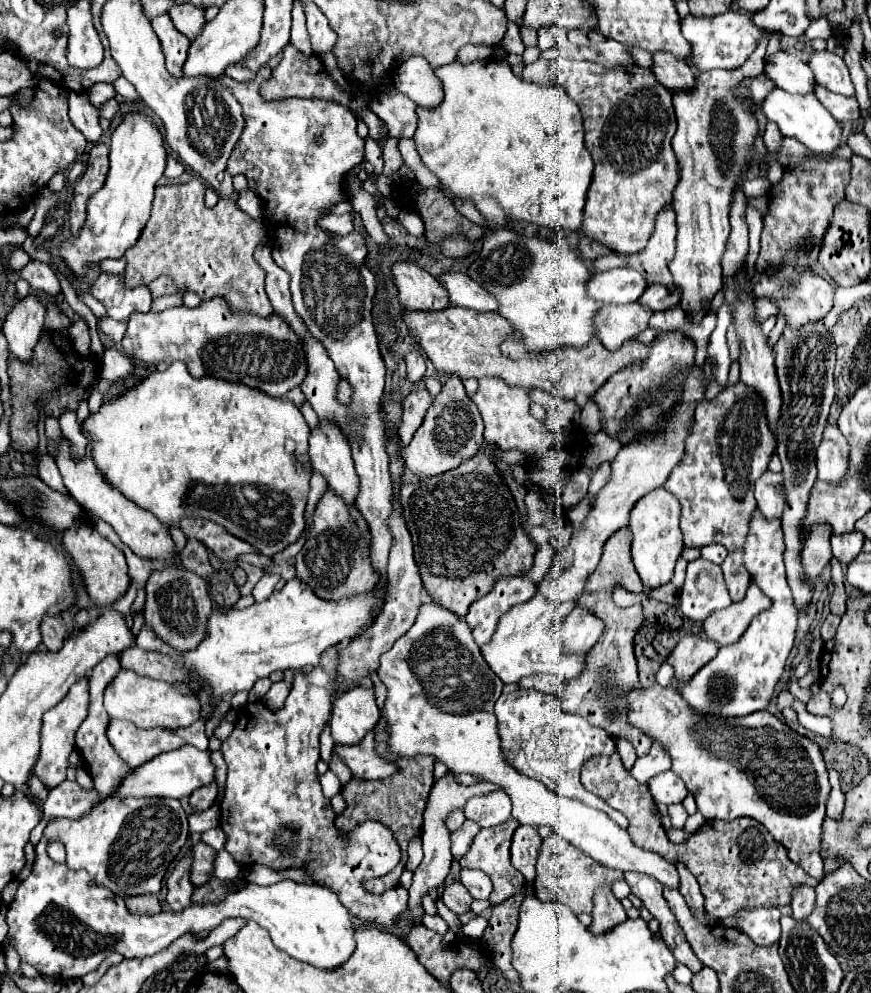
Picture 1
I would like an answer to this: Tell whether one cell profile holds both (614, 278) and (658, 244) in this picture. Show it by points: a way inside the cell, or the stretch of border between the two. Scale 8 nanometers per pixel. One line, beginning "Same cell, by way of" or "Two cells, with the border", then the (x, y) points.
Two cells, with the border (593, 270), (606, 271), (609, 269), (616, 268), (634, 269), (635, 271), (638, 271), (646, 279), (648, 285)

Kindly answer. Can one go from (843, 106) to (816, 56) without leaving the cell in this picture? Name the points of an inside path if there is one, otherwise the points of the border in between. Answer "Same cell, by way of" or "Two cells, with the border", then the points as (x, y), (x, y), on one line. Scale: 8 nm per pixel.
Two cells, with the border (816, 84), (822, 85), (823, 87), (826, 87), (827, 89), (834, 91), (835, 93), (840, 93), (846, 96), (853, 96), (855, 94)

